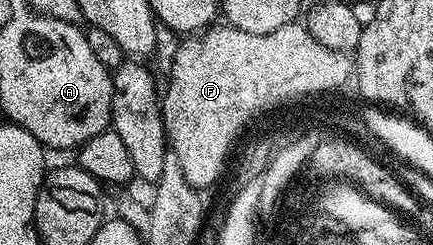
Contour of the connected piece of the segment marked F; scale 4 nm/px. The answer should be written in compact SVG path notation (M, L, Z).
M287 22L286 29L280 29L271 35L267 35L267 37L256 37L256 34L250 34L228 25L217 26L218 25L209 27L203 32L188 36L176 46L169 63L171 64L171 77L167 89L164 88L161 99L163 126L167 132L167 139L170 148L173 150L173 156L177 159L177 163L181 163L181 171L185 171L185 179L188 183L194 185L195 188L200 191L206 190L206 185L213 184L215 180L220 180L220 177L223 175L223 172L219 169L220 158L223 158L223 154L226 152L232 152L233 148L229 145L231 133L235 133L235 125L243 125L243 117L247 117L247 113L251 113L251 109L259 109L259 105L277 105L277 103L287 101L287 99L291 99L291 97L295 98L295 95L299 95L299 93L313 91L313 89L334 87L334 89L338 90L342 88L342 84L346 80L350 80L353 73L352 58L344 50L329 49L323 44L317 43L317 41L313 39L311 33L308 32L306 26L300 22Z

